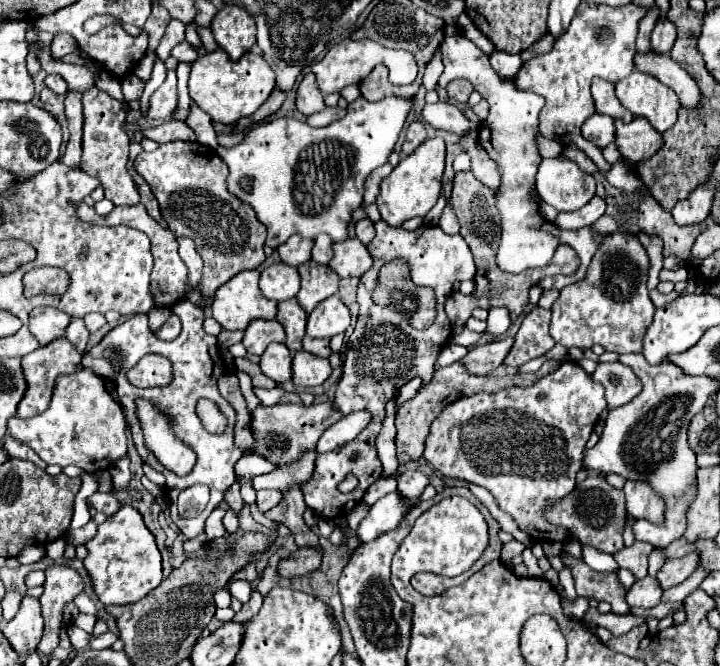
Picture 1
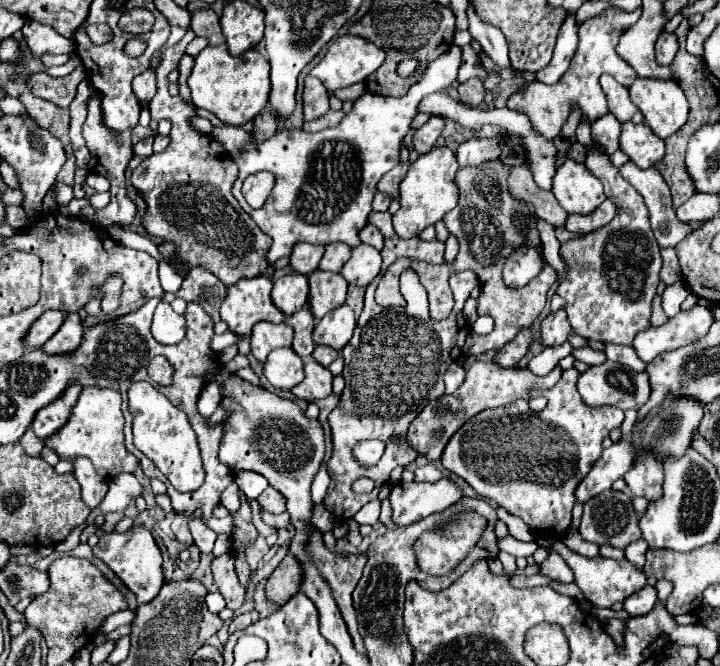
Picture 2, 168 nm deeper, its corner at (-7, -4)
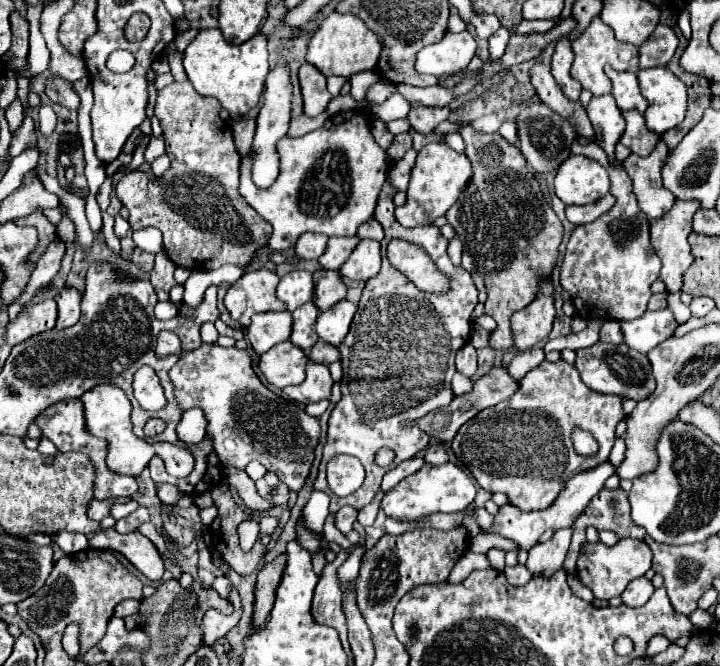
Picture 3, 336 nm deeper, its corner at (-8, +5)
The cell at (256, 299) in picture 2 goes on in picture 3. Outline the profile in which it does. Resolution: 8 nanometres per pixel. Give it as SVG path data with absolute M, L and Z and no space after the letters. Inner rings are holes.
M249 271L229 287L225 295L225 307L229 309L231 317L239 321L243 327L249 327L251 315L255 313L285 311L287 307L275 295L277 283L279 277L273 271Z

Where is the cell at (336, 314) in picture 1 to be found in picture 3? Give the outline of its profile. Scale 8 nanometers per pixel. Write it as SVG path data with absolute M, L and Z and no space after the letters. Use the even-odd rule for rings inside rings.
M343 299L337 305L333 305L329 311L319 313L319 319L315 325L319 339L323 339L329 345L339 345L349 333L349 325L355 311L357 311L357 305Z

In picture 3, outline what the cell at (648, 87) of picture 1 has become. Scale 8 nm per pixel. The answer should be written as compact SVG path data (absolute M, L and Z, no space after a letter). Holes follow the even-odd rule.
M667 67L643 69L637 73L643 97L649 101L645 123L657 135L677 127L685 119L687 89Z

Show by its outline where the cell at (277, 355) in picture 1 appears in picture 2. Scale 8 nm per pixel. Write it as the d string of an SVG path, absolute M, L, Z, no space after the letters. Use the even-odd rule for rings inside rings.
M282 348L270 352L264 362L264 376L274 388L292 390L296 384L304 380L304 362L292 348Z

